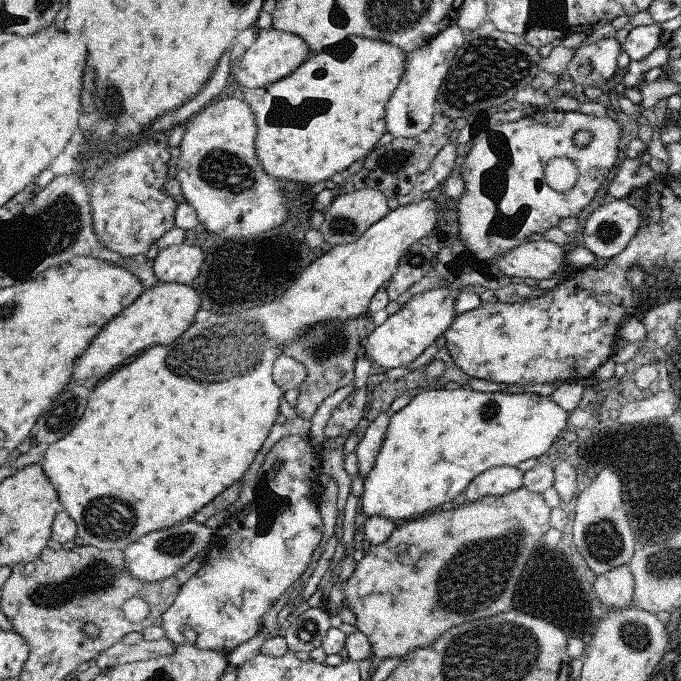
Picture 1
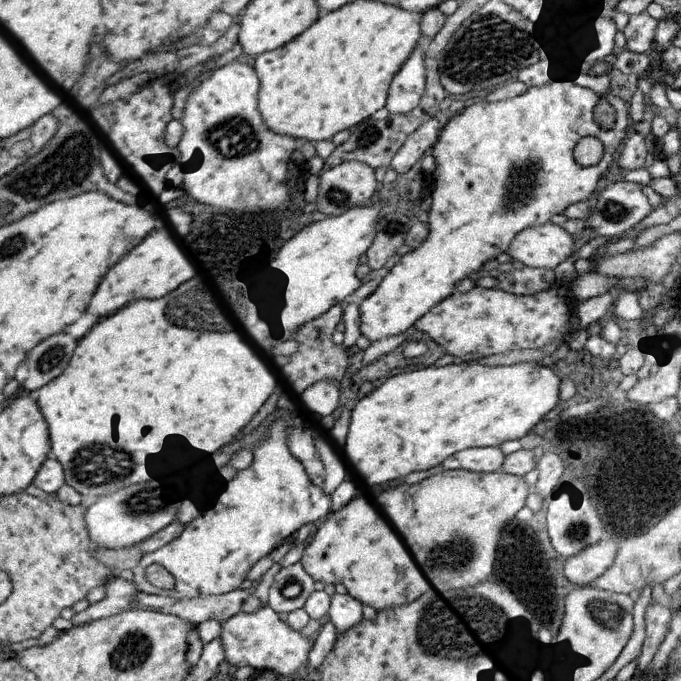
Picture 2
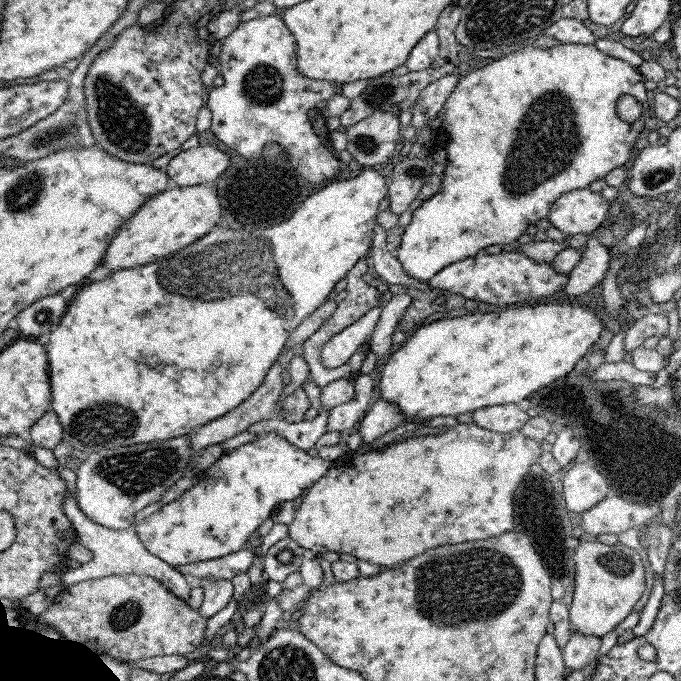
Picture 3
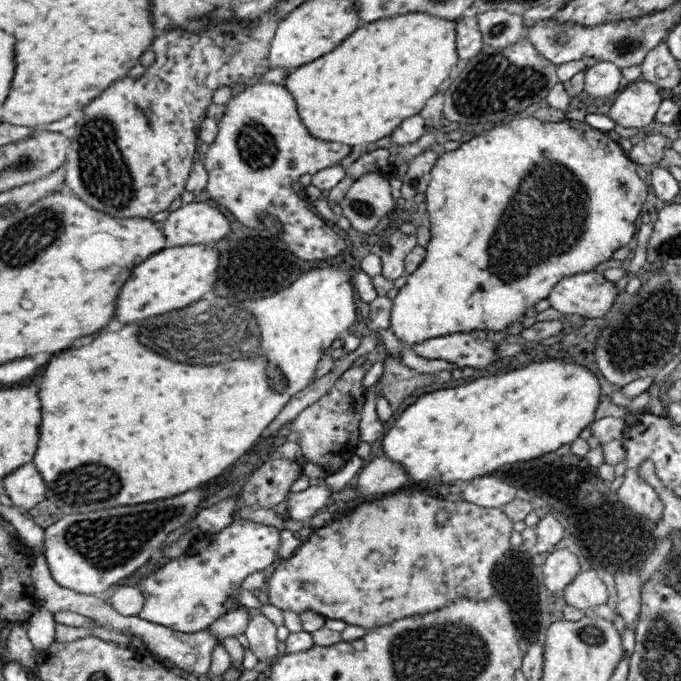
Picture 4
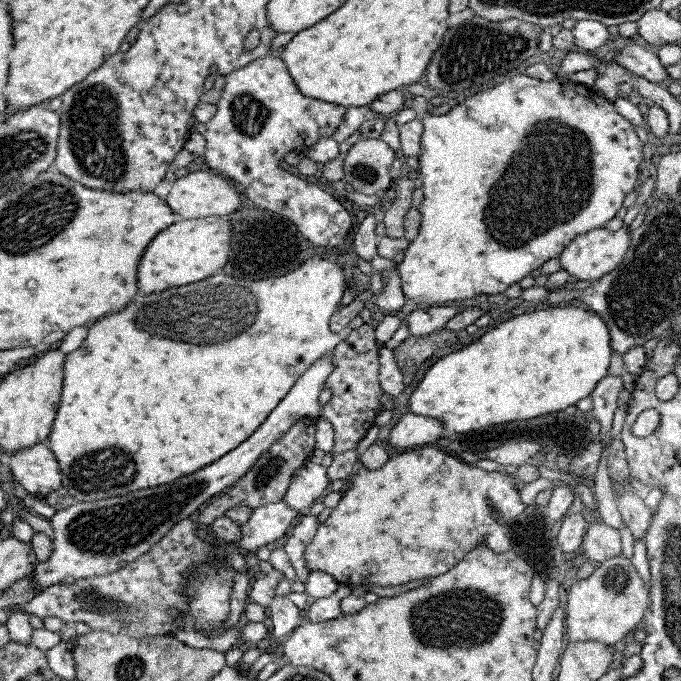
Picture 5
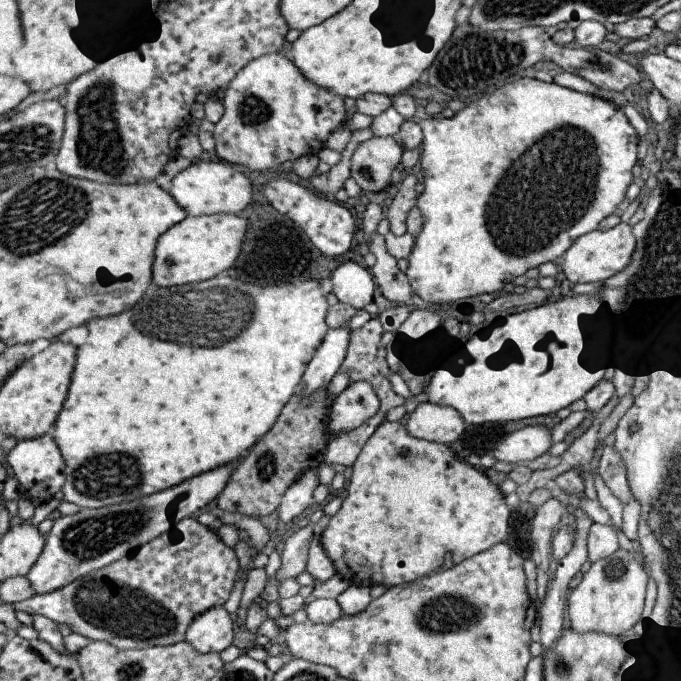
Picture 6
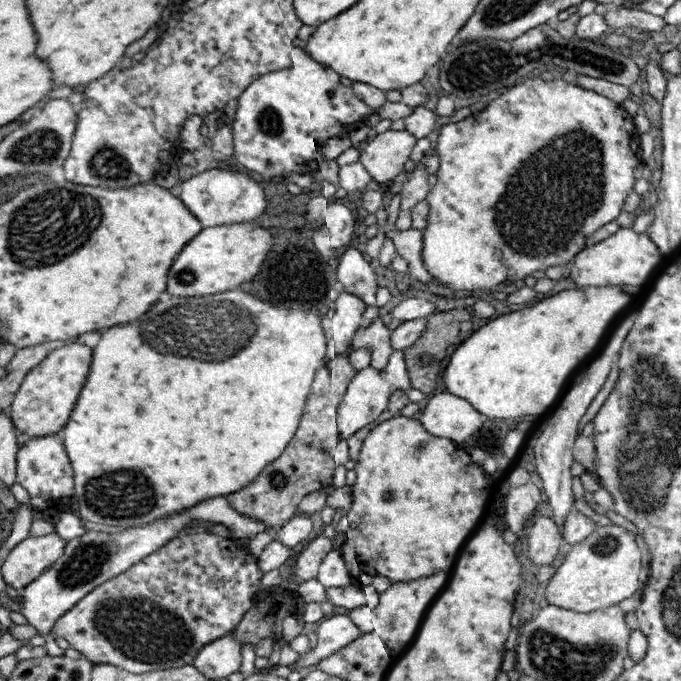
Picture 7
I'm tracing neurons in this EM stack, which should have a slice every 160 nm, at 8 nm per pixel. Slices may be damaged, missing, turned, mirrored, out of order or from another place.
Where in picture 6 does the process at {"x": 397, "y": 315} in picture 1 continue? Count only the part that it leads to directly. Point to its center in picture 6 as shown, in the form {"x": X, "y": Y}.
{"x": 490, "y": 210}

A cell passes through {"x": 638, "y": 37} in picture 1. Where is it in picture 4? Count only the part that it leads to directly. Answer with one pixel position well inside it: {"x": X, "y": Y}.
{"x": 636, "y": 106}

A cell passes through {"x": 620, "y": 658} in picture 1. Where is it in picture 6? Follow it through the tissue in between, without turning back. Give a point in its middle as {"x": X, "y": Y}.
{"x": 609, "y": 601}

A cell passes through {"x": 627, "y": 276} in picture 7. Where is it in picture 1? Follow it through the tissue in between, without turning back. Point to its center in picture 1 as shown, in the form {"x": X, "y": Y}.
{"x": 531, "y": 260}

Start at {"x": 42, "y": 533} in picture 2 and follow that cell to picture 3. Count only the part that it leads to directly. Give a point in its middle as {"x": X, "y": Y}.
{"x": 33, "y": 496}

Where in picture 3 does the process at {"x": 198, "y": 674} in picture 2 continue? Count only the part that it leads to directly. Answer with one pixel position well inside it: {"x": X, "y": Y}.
{"x": 216, "y": 592}

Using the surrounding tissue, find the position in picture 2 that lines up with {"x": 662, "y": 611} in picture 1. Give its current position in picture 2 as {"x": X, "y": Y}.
{"x": 627, "y": 601}

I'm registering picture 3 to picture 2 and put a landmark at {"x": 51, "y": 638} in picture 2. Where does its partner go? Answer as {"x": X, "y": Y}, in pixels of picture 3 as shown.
{"x": 48, "y": 595}

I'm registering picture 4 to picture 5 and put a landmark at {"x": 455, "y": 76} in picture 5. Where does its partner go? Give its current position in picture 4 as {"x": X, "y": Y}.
{"x": 464, "y": 113}

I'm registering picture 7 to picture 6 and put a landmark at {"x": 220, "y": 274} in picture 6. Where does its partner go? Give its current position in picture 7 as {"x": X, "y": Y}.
{"x": 227, "y": 287}

